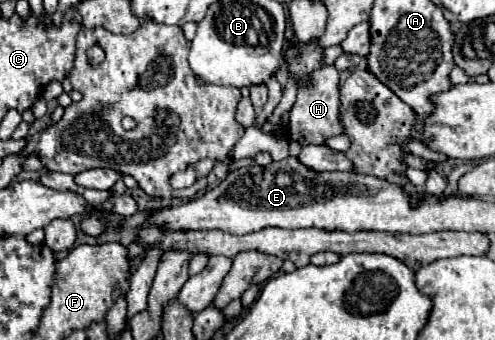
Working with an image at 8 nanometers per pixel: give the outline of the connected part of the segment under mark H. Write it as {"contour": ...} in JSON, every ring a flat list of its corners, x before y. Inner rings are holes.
{"contour":[[323,66,301,80,297,100,289,112,287,138,299,142,301,146,307,146,307,144,319,146,327,138,339,136,339,134,343,134,341,122,339,122,339,72,335,70,335,66]]}

